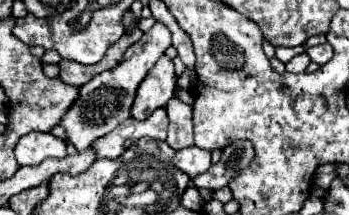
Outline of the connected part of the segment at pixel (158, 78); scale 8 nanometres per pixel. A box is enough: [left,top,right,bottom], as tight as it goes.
[131,55,175,119]

